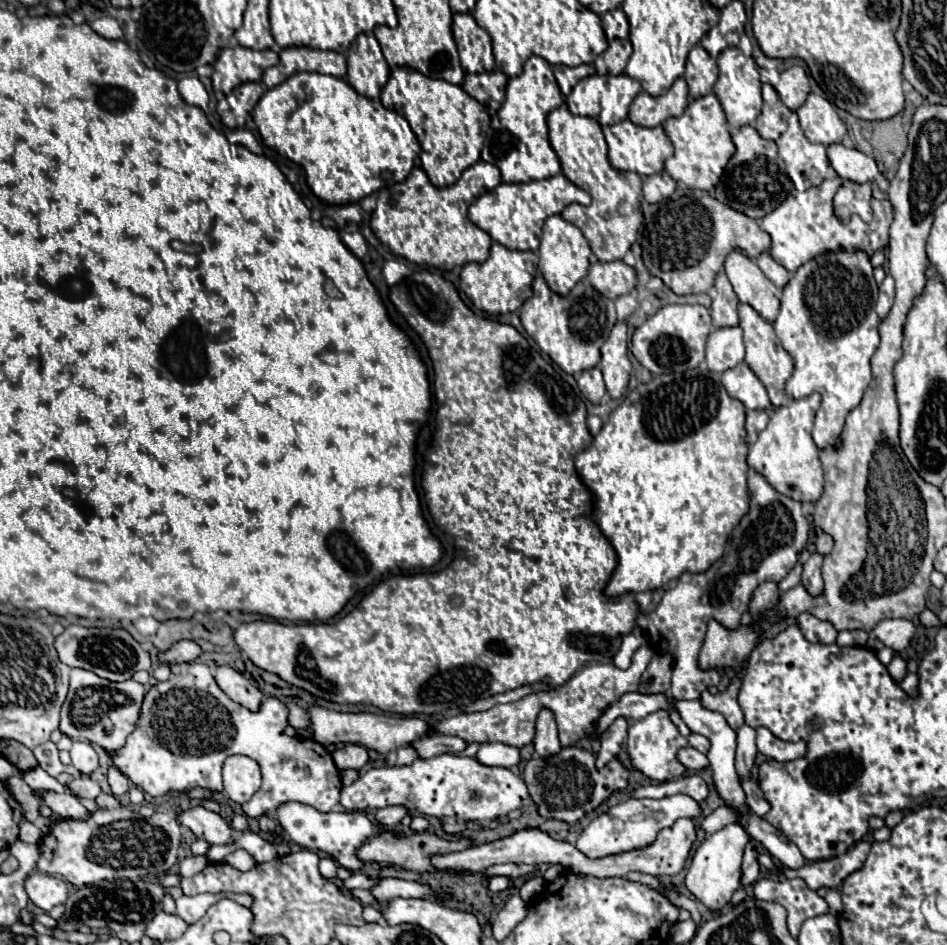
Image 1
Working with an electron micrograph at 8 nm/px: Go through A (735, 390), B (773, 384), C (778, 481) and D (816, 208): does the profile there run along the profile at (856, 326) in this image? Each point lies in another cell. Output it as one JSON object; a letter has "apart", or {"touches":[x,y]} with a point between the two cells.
{"A":"apart","B":{"touches":[790,355]},"C":{"touches":[815,413]},"D":{"touches":[833,250]}}

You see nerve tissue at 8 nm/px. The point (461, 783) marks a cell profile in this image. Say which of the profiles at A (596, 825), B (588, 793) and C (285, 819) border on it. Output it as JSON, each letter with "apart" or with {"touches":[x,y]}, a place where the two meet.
{"A":"apart","B":{"touches":[526,785]},"C":{"touches":[356,811]}}

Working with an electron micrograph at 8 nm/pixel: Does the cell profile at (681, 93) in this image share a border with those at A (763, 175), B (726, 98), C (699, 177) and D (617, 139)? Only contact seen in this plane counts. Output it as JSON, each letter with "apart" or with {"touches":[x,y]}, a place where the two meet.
{"A":"apart","B":"apart","C":{"touches":[676,116]},"D":{"touches":[640,124]}}

